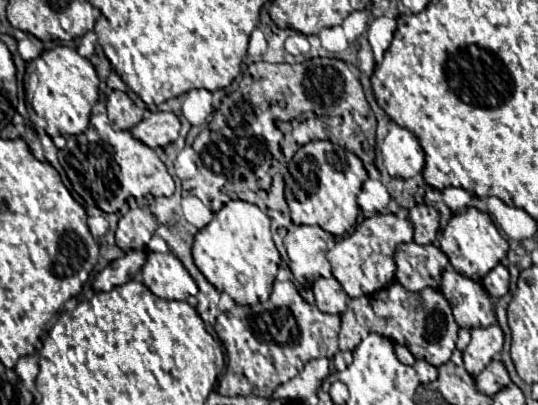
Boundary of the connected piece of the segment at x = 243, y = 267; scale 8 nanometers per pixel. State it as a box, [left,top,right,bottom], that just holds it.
[193,199,290,305]

